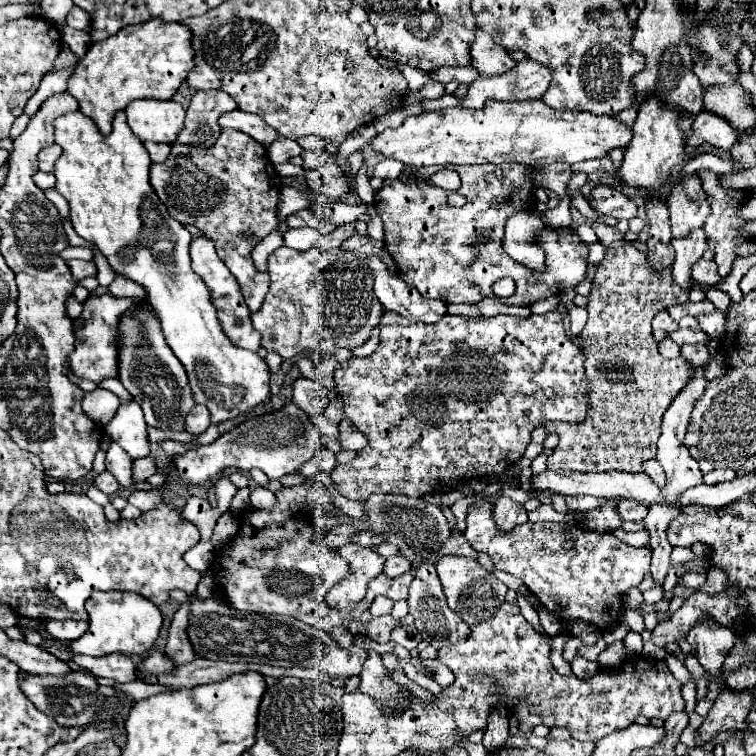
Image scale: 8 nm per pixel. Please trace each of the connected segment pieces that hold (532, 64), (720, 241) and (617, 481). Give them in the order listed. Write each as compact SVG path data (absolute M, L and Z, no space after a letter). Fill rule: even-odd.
M520 61L514 69L498 77L480 77L468 87L466 97L460 101L464 109L484 109L488 99L494 101L534 101L542 99L550 85L548 67L538 61Z
M702 169L698 171L698 177L702 181L702 189L708 197L708 203L712 207L712 215L706 219L704 223L704 231L708 235L708 249L714 251L714 261L718 265L718 271L720 271L720 281L724 281L728 277L728 273L732 271L732 263L736 259L736 249L748 241L748 237L740 237L740 227L744 227L746 219L742 219L738 215L740 207L744 207L744 203L748 201L750 193L744 191L744 189L730 189L730 187L724 187L720 183L720 175L716 175L714 171L708 171L708 169Z
M542 471L538 475L530 477L530 487L534 491L556 491L562 495L594 495L594 497L626 497L638 503L656 505L664 503L662 489L652 481L646 473L624 473L624 471L610 471L610 473L580 473L580 471Z

